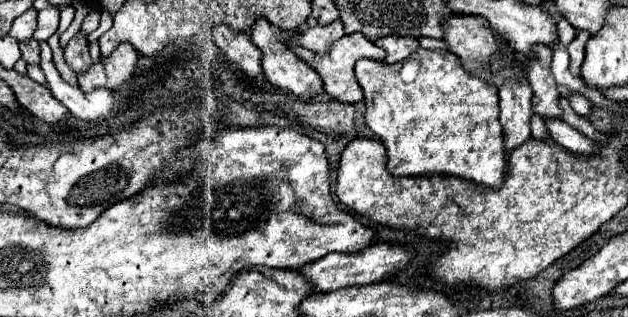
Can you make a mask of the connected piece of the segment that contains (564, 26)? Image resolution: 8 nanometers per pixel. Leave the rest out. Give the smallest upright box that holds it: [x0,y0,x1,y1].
[557,18,577,46]

